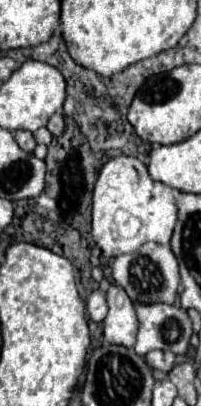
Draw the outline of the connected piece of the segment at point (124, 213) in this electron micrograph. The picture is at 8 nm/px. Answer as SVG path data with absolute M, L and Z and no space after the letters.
M118 156L104 164L104 168L98 174L96 186L94 186L94 204L92 204L92 236L94 242L102 248L102 254L106 258L114 258L120 254L128 254L138 250L144 242L158 242L168 246L172 238L172 230L176 224L178 208L174 204L174 190L162 182L156 182L150 178L148 168L134 156Z

